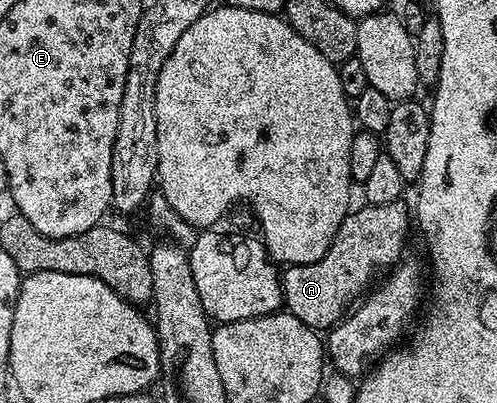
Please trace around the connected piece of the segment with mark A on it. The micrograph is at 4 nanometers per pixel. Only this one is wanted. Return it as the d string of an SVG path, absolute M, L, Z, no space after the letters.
M400 200L380 206L363 204L360 210L352 209L341 228L337 228L337 236L333 236L333 244L329 244L329 252L325 252L321 260L313 260L313 264L287 266L281 274L286 313L316 332L330 331L332 326L342 322L364 291L376 281L375 273L394 267L404 257L407 229L413 226L408 203L407 206L405 203Z

